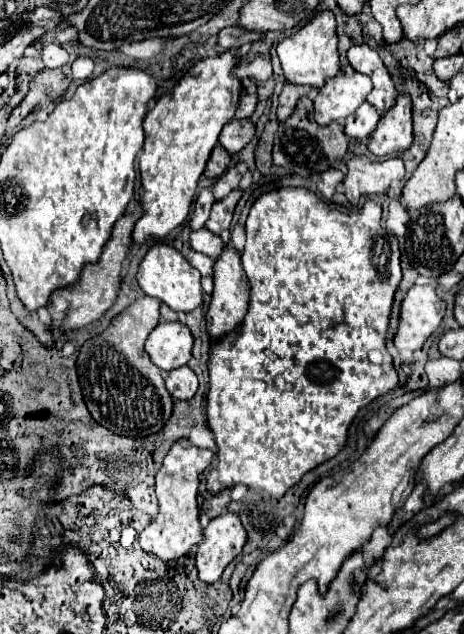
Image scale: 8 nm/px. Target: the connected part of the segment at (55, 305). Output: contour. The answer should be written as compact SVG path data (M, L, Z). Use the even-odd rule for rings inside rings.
M139 201L135 203L133 211L127 211L117 219L117 225L113 227L111 239L105 243L101 259L97 263L85 265L79 281L73 287L57 289L51 295L51 301L49 301L47 309L49 309L51 317L53 317L53 331L69 333L69 331L75 331L79 327L85 327L85 325L93 323L95 319L99 319L115 303L119 287L121 287L123 261L129 255L129 249L131 249L131 243L133 243L131 233L133 233L133 225L137 223L137 217L141 217L141 203Z

